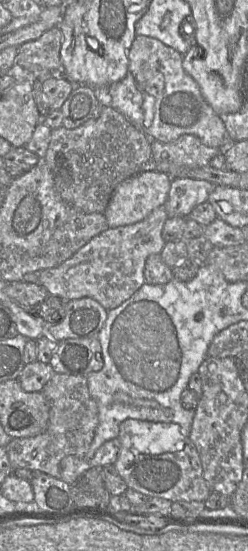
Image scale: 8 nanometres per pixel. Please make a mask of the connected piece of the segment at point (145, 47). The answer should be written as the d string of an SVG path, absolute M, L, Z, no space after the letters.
M136 35L127 53L126 76L106 87L110 106L150 139L169 143L191 134L210 147L225 149L232 141L219 115L204 99L197 82L185 72L183 56L158 39Z

